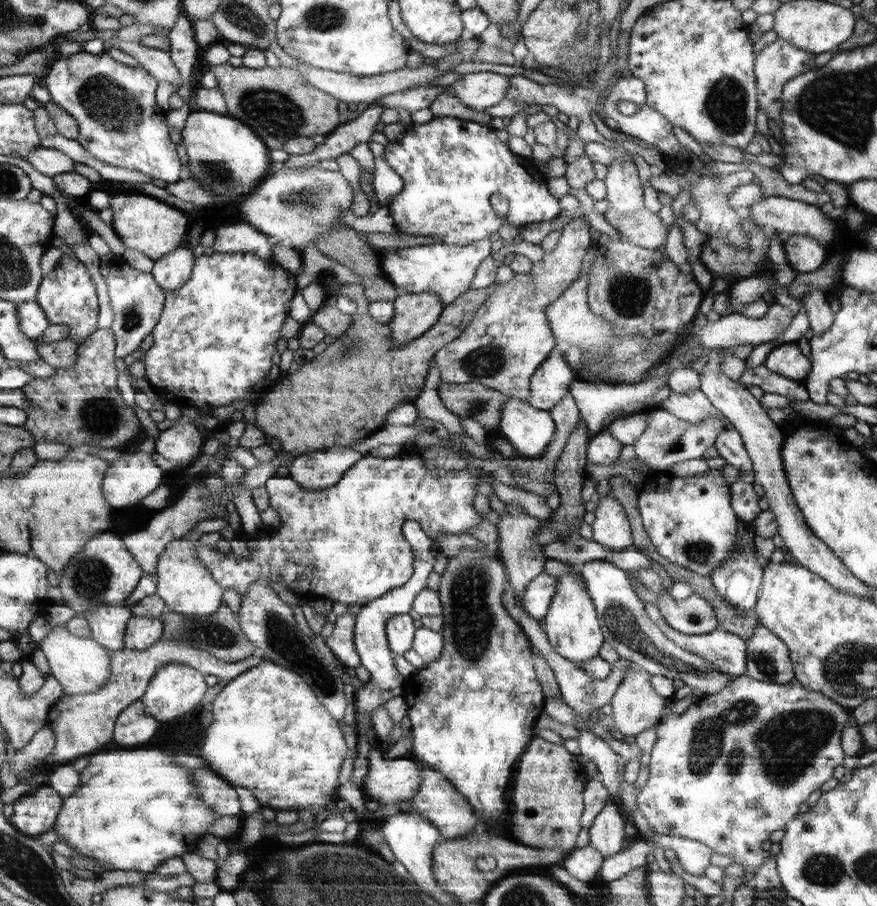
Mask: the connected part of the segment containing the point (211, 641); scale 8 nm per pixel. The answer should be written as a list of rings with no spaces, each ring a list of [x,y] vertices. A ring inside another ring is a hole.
[[[226,604],[220,605],[214,615],[207,617],[187,617],[184,613],[169,611],[163,612],[159,619],[163,621],[161,640],[164,642],[189,644],[194,648],[206,650],[227,663],[247,659],[258,652],[257,646],[248,638],[239,623],[239,613]]]

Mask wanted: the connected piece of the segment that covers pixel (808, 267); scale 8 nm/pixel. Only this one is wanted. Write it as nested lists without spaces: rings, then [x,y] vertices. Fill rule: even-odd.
[[[803,234],[783,236],[783,248],[787,262],[796,273],[807,273],[818,270],[828,258],[825,244]]]

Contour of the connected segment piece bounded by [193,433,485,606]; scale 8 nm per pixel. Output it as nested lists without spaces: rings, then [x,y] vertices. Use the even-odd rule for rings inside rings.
[[[450,433],[448,439],[450,445],[431,445],[425,448],[417,448],[414,454],[400,454],[392,458],[377,458],[366,454],[360,461],[356,462],[340,479],[335,486],[330,488],[324,488],[322,490],[304,490],[294,479],[289,476],[275,476],[266,481],[265,487],[268,491],[269,502],[274,510],[278,511],[278,514],[282,518],[282,522],[278,528],[266,529],[258,537],[255,537],[257,542],[256,549],[251,551],[251,558],[245,559],[236,557],[231,551],[231,554],[222,554],[215,545],[205,545],[200,542],[193,542],[197,550],[197,555],[203,560],[203,563],[207,566],[208,570],[212,572],[215,579],[222,585],[224,589],[232,589],[241,596],[247,591],[248,587],[251,587],[252,583],[259,582],[270,586],[270,580],[282,584],[284,588],[292,591],[298,597],[316,598],[325,597],[330,599],[333,603],[340,602],[348,606],[349,604],[366,604],[374,599],[379,599],[380,596],[386,594],[388,591],[400,588],[403,584],[406,584],[411,576],[415,574],[415,552],[412,550],[411,545],[408,543],[407,538],[403,534],[403,526],[407,520],[419,522],[422,530],[426,532],[426,536],[432,540],[433,543],[442,536],[442,534],[466,534],[470,530],[474,530],[484,515],[478,513],[474,509],[474,496],[476,495],[476,483],[482,481],[484,472],[474,463],[467,461],[460,455],[461,451],[464,455],[472,456],[467,449],[464,448],[464,444],[461,442],[461,436],[454,433]],[[452,446],[460,448],[460,453],[454,452],[450,449]]]

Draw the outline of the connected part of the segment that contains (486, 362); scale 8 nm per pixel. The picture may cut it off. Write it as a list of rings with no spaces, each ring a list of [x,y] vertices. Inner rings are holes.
[[[584,217],[569,220],[561,228],[561,236],[552,253],[545,254],[540,263],[533,263],[531,271],[526,272],[534,277],[533,283],[517,279],[500,283],[459,338],[435,352],[442,382],[475,382],[498,389],[508,398],[530,399],[532,375],[548,355],[560,347],[548,324],[545,308],[564,294],[566,288],[576,282],[578,273],[583,271],[583,258],[594,242],[590,229],[590,222]]]

